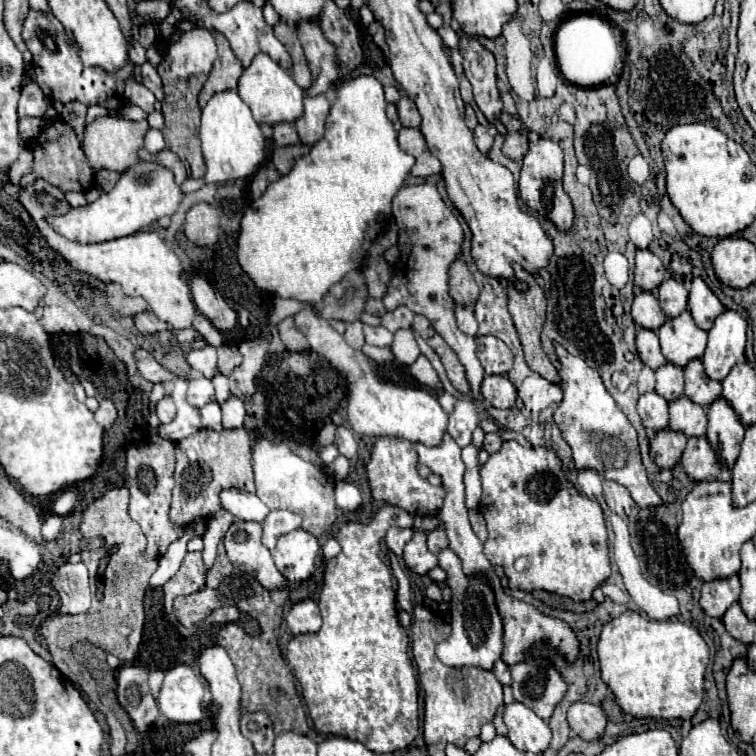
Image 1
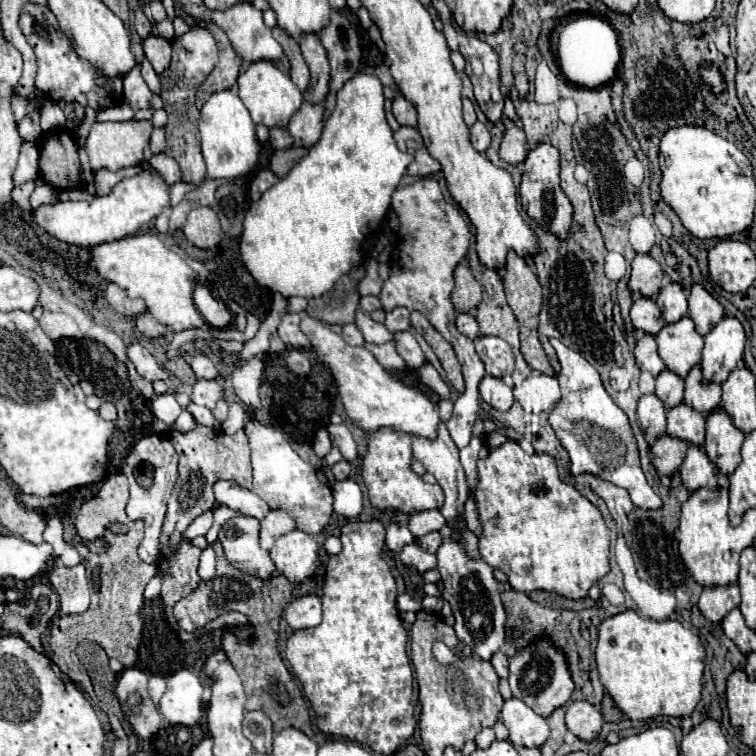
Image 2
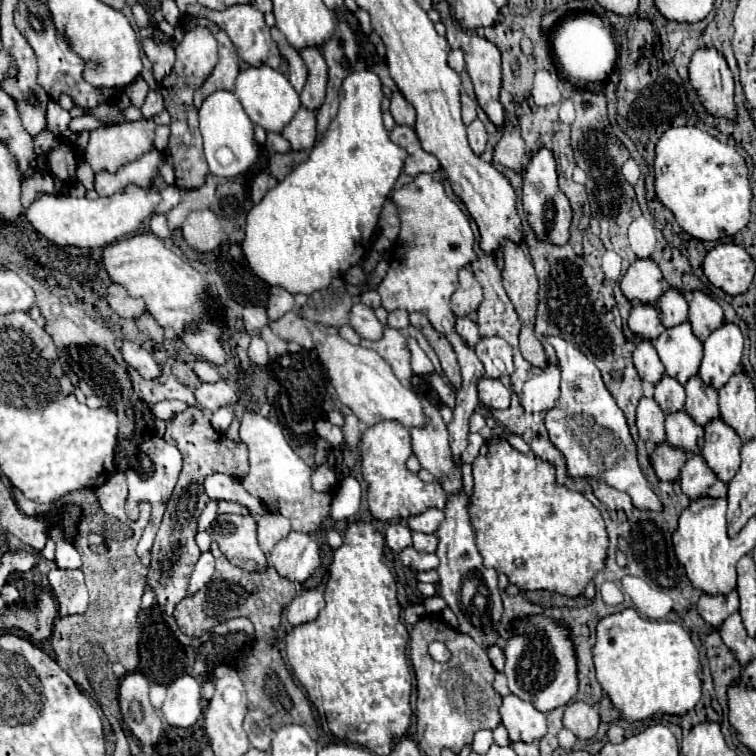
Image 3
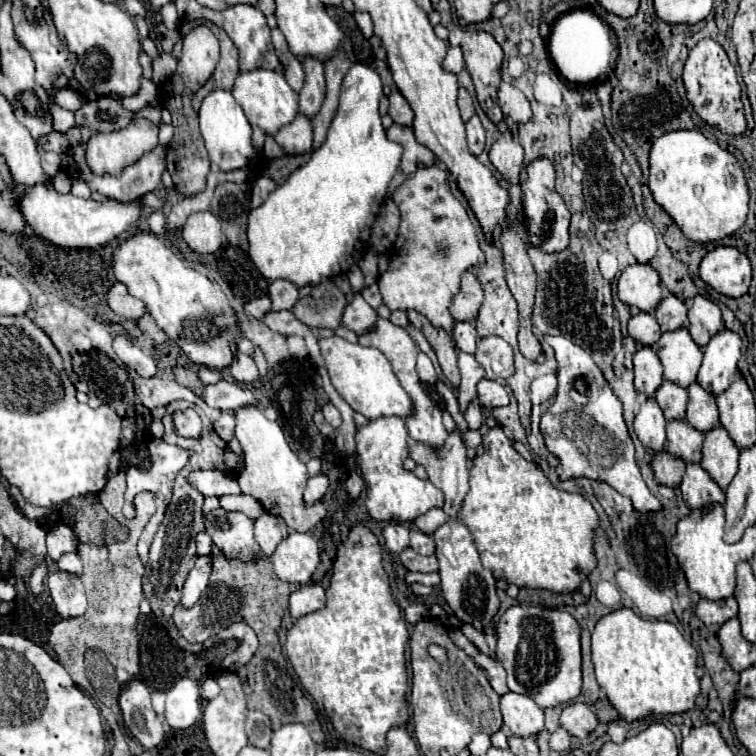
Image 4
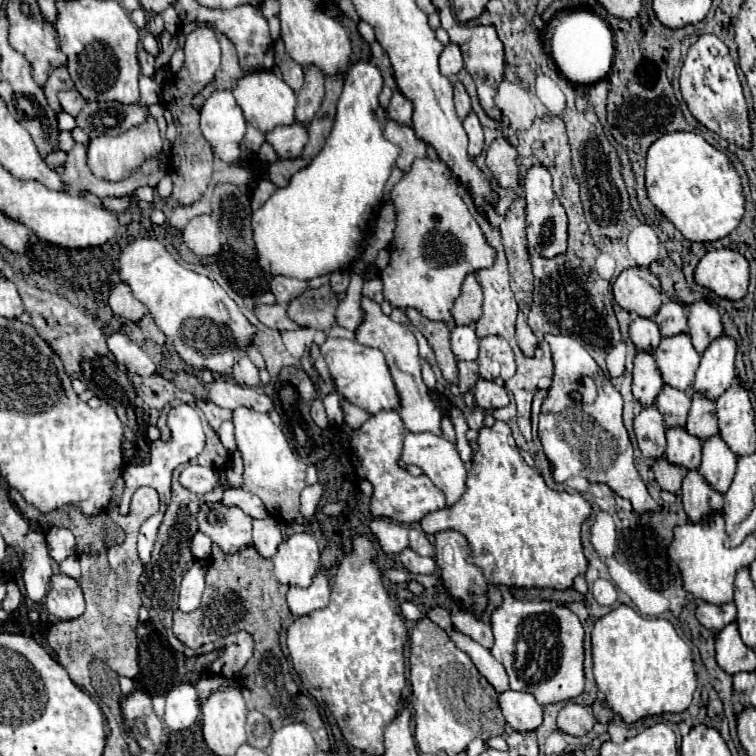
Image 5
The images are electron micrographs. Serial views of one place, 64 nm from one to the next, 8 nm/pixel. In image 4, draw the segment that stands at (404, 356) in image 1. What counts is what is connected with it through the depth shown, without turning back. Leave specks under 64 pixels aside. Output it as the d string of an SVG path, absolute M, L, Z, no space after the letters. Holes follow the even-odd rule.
M418 354L418 374L422 378L422 382L426 384L436 384L436 372L434 372L434 366L430 362L430 358L426 354Z

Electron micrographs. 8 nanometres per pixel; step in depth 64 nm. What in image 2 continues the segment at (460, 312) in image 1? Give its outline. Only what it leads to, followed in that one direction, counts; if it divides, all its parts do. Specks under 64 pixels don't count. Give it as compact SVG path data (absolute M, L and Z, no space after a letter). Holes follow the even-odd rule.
M458 314L458 318L456 318L456 328L458 328L464 336L468 336L470 340L476 340L476 338L480 336L480 332L478 332L478 322L474 320L472 314Z

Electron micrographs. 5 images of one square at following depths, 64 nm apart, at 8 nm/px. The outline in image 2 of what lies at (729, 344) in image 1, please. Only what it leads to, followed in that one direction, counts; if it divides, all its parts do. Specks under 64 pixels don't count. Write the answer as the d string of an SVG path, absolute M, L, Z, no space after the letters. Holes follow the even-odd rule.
M724 316L712 332L704 336L704 356L700 364L704 380L722 384L742 360L744 344L746 334L740 320Z

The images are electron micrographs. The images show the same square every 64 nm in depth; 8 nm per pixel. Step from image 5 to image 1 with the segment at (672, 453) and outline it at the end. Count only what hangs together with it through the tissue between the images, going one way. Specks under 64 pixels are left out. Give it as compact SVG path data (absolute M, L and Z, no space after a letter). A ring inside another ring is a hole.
M686 396L670 404L670 430L682 432L688 438L702 438L706 434L706 410Z

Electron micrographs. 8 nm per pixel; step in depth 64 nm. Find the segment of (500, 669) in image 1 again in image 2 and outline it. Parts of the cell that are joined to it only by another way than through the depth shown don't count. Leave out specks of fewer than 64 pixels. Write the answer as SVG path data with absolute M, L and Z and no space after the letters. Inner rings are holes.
M494 652L494 656L492 656L492 666L494 666L494 670L496 670L496 674L500 676L500 678L506 678L508 676L508 656L504 654L504 652Z

